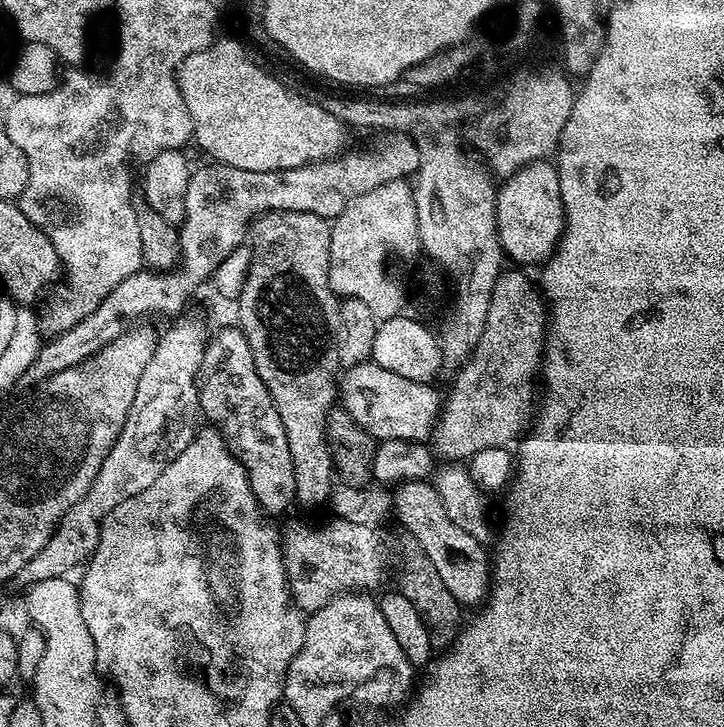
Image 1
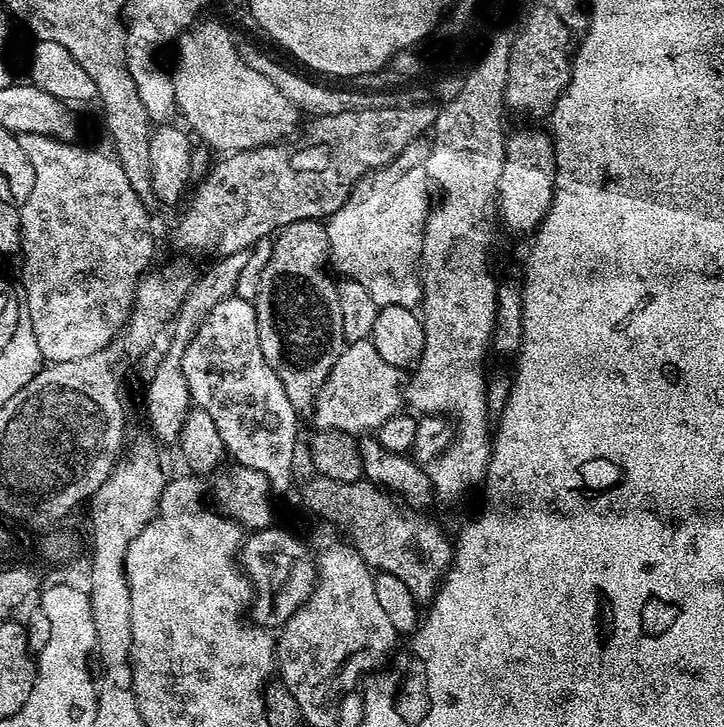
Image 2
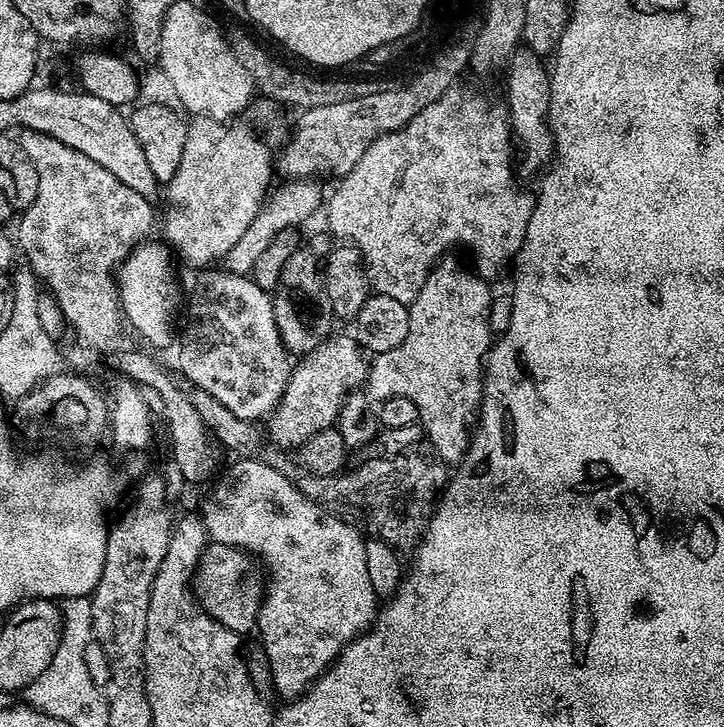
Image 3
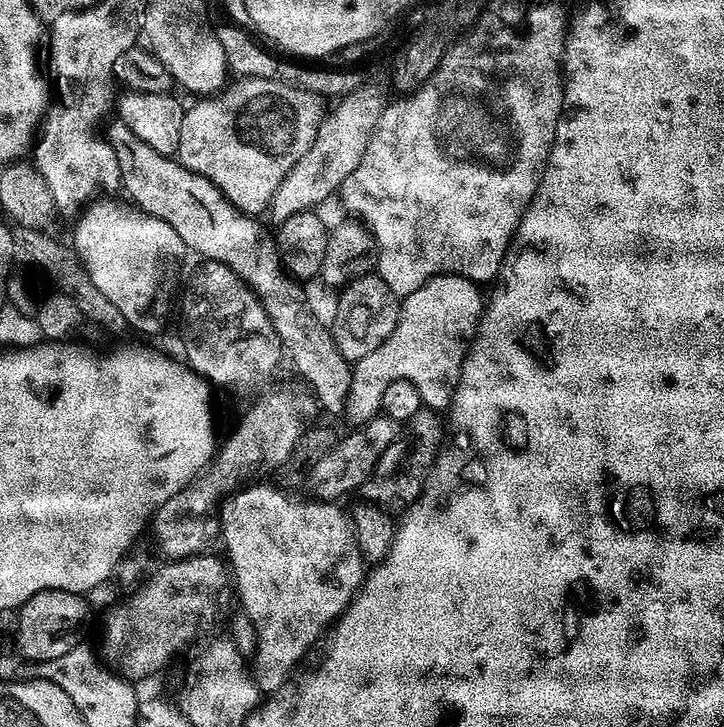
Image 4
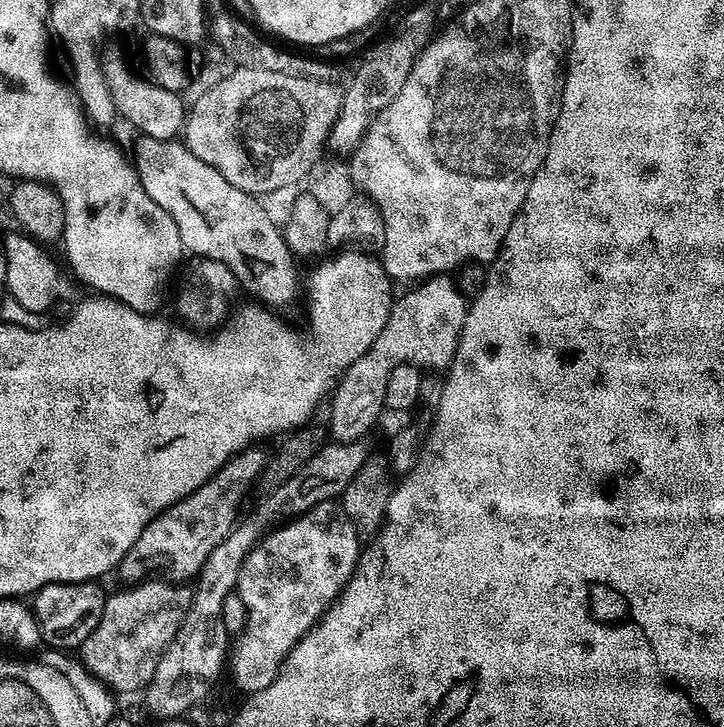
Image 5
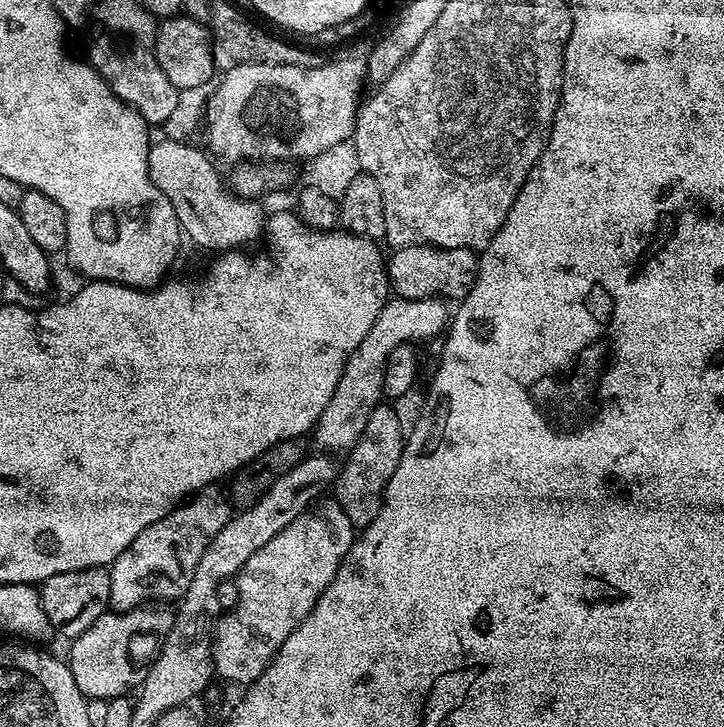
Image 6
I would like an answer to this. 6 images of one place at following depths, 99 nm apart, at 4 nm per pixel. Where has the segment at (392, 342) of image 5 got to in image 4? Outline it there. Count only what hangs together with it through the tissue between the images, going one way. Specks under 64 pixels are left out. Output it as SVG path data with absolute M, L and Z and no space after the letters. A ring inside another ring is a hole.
M445 274L426 281L414 290L414 294L403 297L400 321L394 326L394 334L390 334L378 350L370 350L366 358L355 361L347 419L352 419L353 425L363 426L380 412L386 386L399 380L408 380L416 387L423 407L451 409L464 360L480 331L480 320L486 307L485 297L480 297L480 292L481 289L466 277Z

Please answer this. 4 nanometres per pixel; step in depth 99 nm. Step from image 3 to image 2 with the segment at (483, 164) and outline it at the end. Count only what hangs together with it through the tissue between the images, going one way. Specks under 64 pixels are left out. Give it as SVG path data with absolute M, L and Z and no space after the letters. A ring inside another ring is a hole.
M417 142L406 146L406 150L402 150L392 161L386 166L376 168L372 172L362 177L352 188L352 193L346 198L346 202L342 202L342 206L332 216L327 217L326 227L328 230L328 254L330 264L341 277L353 280L354 282L362 282L362 286L366 286L366 290L370 290L370 298L374 298L377 306L406 306L415 309L419 305L422 295L422 280L418 273L421 271L420 251L422 250L422 238L424 237L424 224L428 220L430 211L430 203L428 204L428 188L430 189L430 181L428 178L428 170L426 162L428 161L428 148L423 143Z

